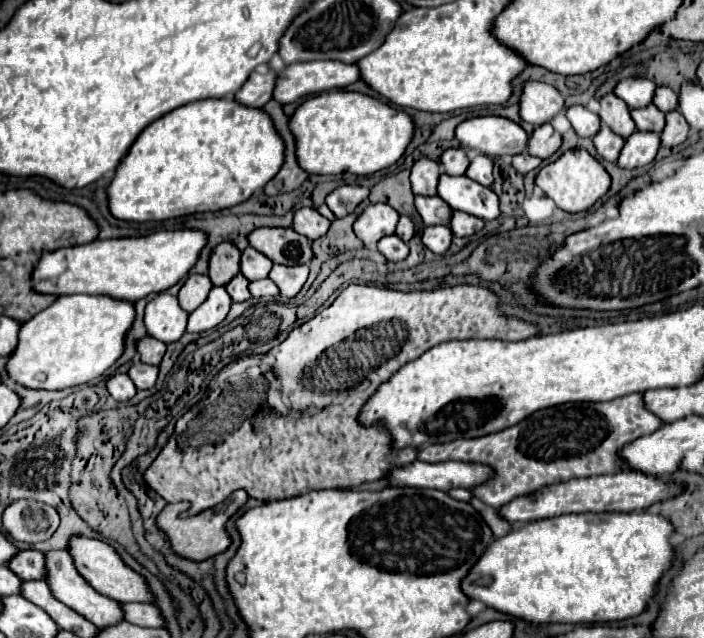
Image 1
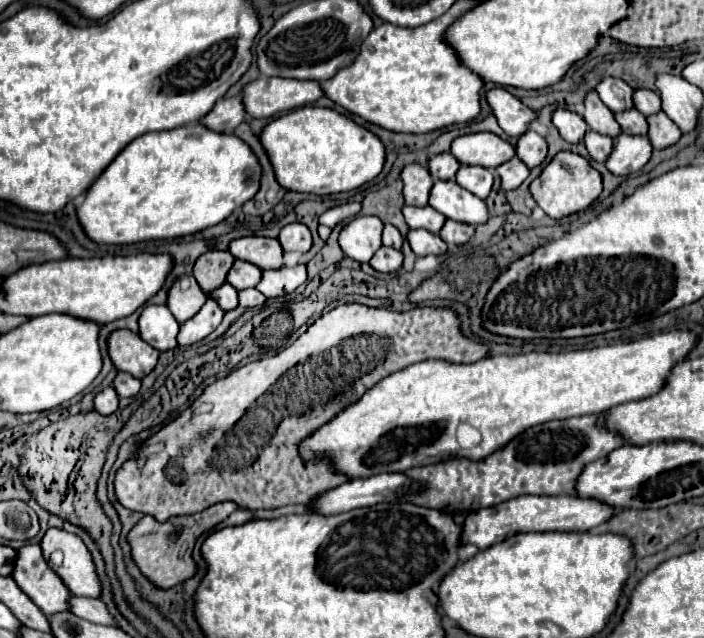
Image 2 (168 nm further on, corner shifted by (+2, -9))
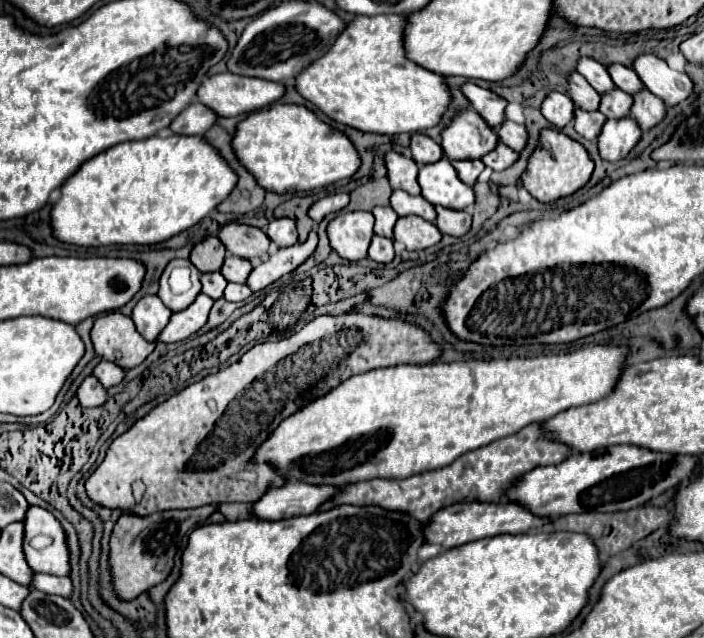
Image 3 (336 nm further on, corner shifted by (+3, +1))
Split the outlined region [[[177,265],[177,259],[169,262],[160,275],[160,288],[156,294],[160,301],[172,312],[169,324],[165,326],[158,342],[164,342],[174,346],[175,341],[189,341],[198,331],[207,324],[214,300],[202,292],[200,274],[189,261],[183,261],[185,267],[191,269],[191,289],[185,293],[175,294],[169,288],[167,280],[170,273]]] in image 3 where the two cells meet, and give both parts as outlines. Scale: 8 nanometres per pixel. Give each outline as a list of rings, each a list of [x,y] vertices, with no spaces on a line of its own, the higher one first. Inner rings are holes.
[[[177,259],[172,260],[172,262],[169,262],[165,266],[163,274],[160,275],[160,288],[156,294],[160,298],[160,301],[163,301],[165,306],[167,306],[171,312],[179,312],[183,311],[183,309],[187,309],[189,305],[192,305],[195,302],[195,298],[202,293],[202,284],[198,269],[193,267],[194,265],[191,265],[189,261],[183,261],[183,265],[191,269],[191,283],[193,283],[193,285],[191,285],[191,289],[189,289],[189,291],[185,291],[185,293],[181,293],[181,295],[175,294],[171,291],[167,280],[169,279],[169,274],[175,265],[177,265]]]
[[[200,293],[192,305],[183,311],[172,312],[169,324],[165,326],[158,342],[164,342],[174,346],[175,341],[189,341],[198,331],[207,324],[214,300]]]

